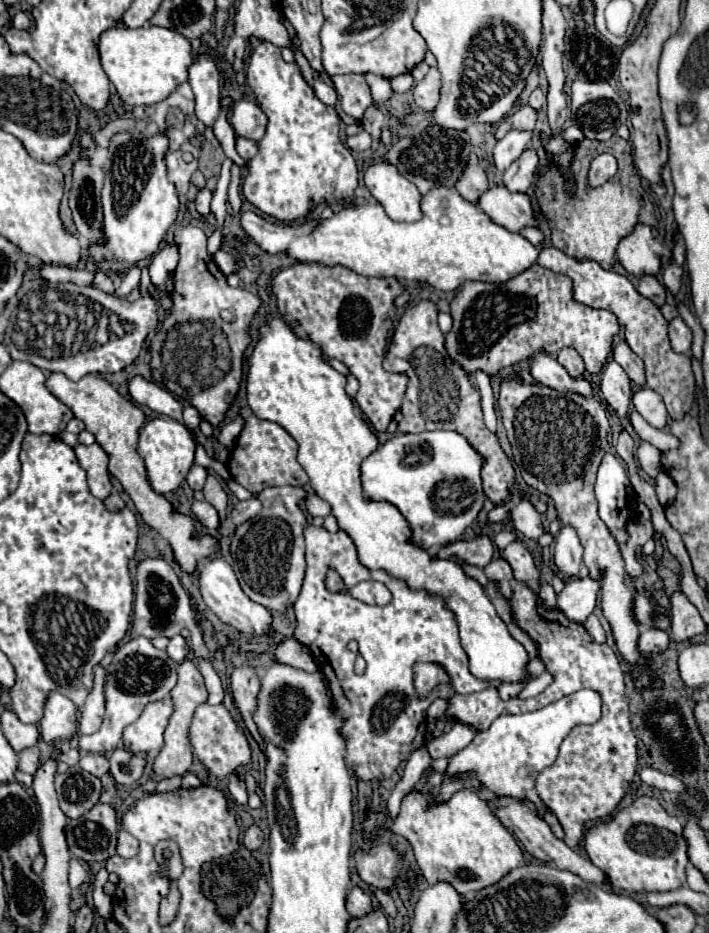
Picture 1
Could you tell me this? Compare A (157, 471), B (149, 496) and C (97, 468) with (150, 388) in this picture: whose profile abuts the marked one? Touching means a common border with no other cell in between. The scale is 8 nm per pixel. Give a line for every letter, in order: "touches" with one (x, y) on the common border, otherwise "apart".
A: touches (170, 417)
B: touches (137, 404)
C: apart

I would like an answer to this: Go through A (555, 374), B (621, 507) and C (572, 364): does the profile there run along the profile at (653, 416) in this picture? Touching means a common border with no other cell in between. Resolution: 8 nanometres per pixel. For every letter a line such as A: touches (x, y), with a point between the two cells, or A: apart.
A: apart
B: apart
C: apart

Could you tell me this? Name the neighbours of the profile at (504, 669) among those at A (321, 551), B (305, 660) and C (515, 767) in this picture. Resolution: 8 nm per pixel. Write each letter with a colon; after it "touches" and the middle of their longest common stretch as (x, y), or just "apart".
A: touches (426, 593)
B: apart
C: apart

